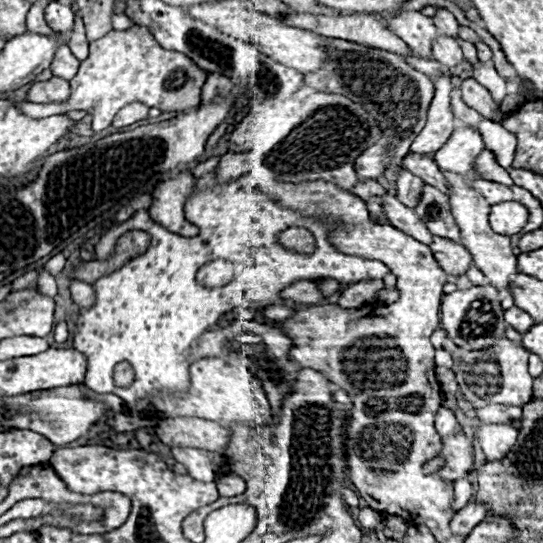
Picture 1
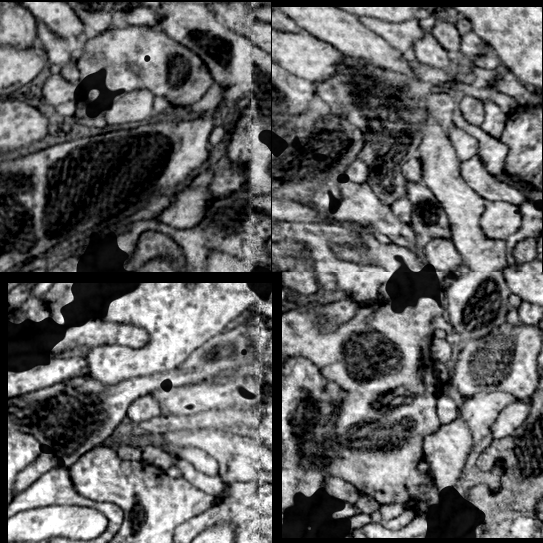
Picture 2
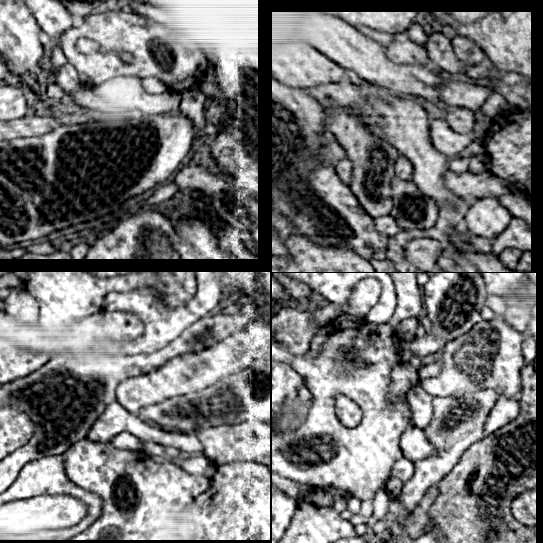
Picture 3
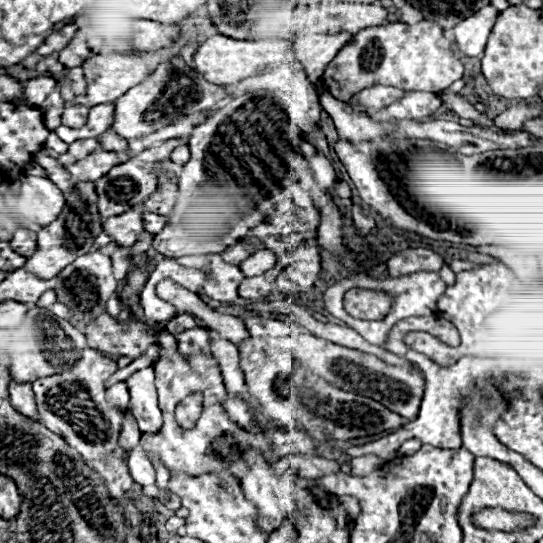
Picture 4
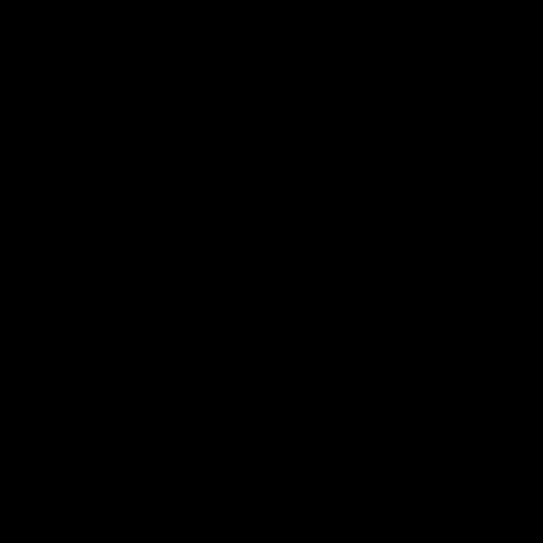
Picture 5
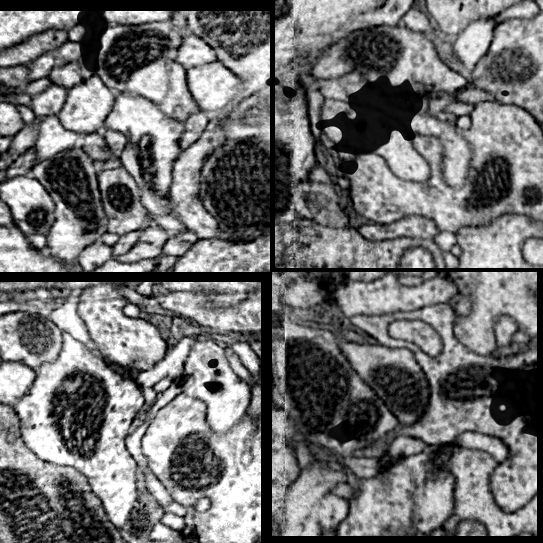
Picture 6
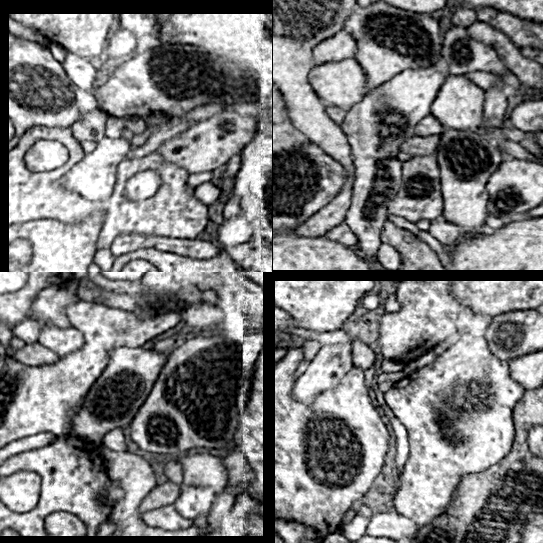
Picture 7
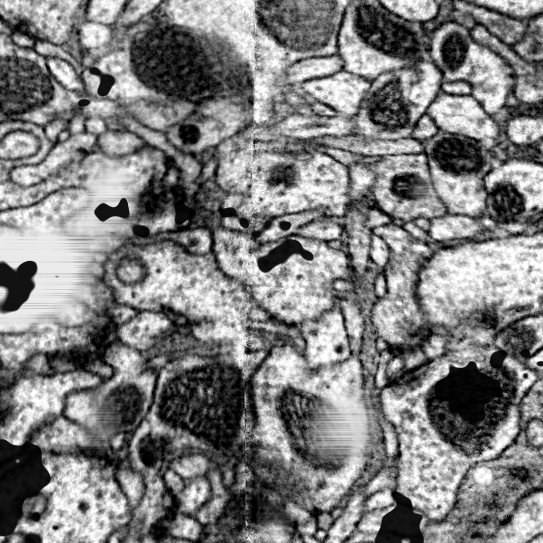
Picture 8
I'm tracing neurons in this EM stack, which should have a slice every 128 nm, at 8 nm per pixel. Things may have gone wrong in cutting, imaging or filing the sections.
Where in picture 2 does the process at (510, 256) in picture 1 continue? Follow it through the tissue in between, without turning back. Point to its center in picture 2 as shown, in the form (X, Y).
(441, 172)

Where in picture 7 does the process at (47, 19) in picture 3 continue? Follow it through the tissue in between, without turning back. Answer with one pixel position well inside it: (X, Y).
(83, 74)

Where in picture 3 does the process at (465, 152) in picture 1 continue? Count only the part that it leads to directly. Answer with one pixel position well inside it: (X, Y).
(442, 137)

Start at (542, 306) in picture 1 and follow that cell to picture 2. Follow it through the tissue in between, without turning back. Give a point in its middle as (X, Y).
(523, 278)

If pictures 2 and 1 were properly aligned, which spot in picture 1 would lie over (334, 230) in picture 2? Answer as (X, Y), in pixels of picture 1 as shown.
(333, 220)

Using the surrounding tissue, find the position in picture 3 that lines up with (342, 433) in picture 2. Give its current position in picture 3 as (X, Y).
(324, 440)

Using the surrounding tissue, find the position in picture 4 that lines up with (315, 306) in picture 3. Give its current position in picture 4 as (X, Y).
(219, 305)

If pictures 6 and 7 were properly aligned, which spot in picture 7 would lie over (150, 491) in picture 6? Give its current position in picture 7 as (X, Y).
(384, 490)

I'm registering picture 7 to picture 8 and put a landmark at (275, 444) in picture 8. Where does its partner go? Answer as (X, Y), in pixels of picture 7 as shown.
(285, 451)

